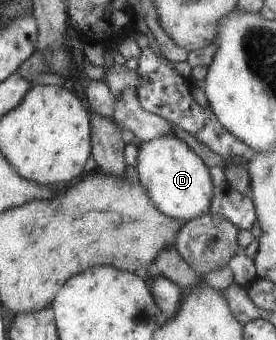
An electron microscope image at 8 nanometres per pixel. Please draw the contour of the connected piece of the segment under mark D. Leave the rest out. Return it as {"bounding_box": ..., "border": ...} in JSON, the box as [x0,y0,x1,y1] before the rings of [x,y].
{"bounding_box":[135,134,213,222],"border":[[[169,134],[144,142],[135,166],[141,187],[164,216],[188,222],[208,212],[213,199],[213,180],[204,161],[186,143]]]}

